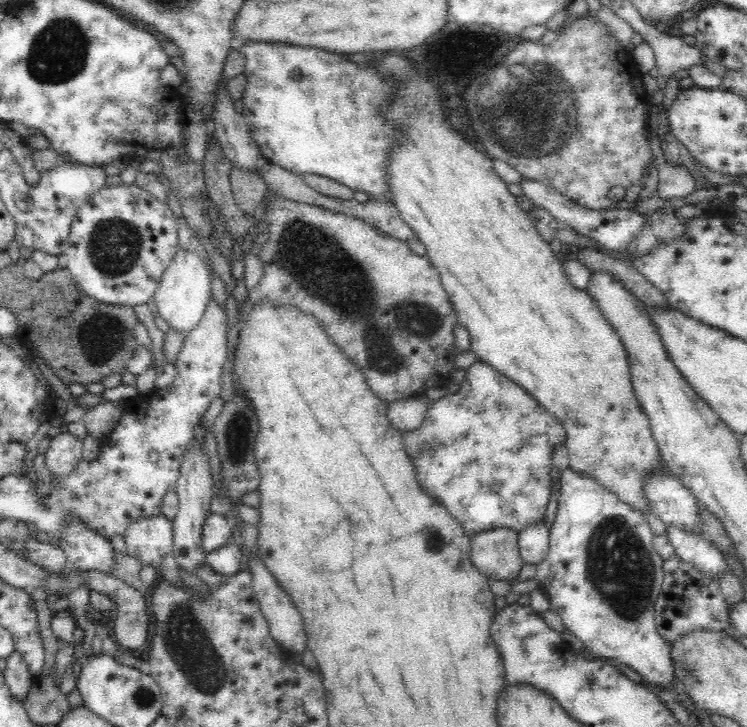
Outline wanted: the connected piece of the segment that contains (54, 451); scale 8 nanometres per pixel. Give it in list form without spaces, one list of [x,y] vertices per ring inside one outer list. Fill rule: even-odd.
[[[68,431],[59,432],[57,436],[51,437],[44,458],[46,470],[64,478],[83,460],[82,440]]]

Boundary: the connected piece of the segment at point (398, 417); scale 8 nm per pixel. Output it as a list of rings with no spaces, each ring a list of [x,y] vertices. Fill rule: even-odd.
[[[416,396],[389,402],[386,409],[387,417],[392,428],[402,432],[418,428],[427,415],[430,401],[427,396]]]

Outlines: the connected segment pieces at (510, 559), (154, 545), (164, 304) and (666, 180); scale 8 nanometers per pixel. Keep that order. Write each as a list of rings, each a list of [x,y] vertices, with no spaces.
[[[494,528],[470,536],[473,565],[491,580],[514,581],[525,562],[519,553],[517,532]]]
[[[160,514],[132,521],[123,534],[130,556],[152,566],[173,550],[173,521]]]
[[[179,247],[171,263],[164,270],[159,286],[153,294],[158,315],[166,320],[170,328],[188,333],[197,328],[204,317],[210,296],[212,296],[210,273],[206,263],[196,252]]]
[[[654,136],[650,139],[652,162],[658,169],[660,181],[656,195],[667,202],[672,198],[686,197],[697,190],[696,181],[690,174],[690,169],[686,165],[670,165],[664,159],[664,151],[661,149],[661,139]]]

